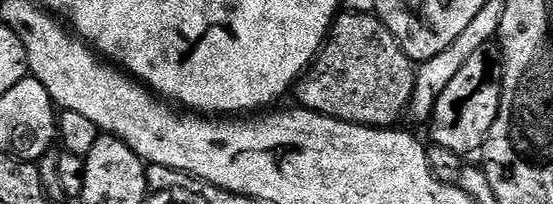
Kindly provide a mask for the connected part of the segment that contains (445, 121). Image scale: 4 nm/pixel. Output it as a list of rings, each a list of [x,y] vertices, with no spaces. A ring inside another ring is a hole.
[[[493,41],[482,45],[471,55],[466,65],[455,75],[454,81],[438,97],[436,108],[430,120],[432,140],[435,146],[450,149],[469,157],[483,148],[486,137],[500,112],[500,93],[504,82],[504,51],[499,42]]]

